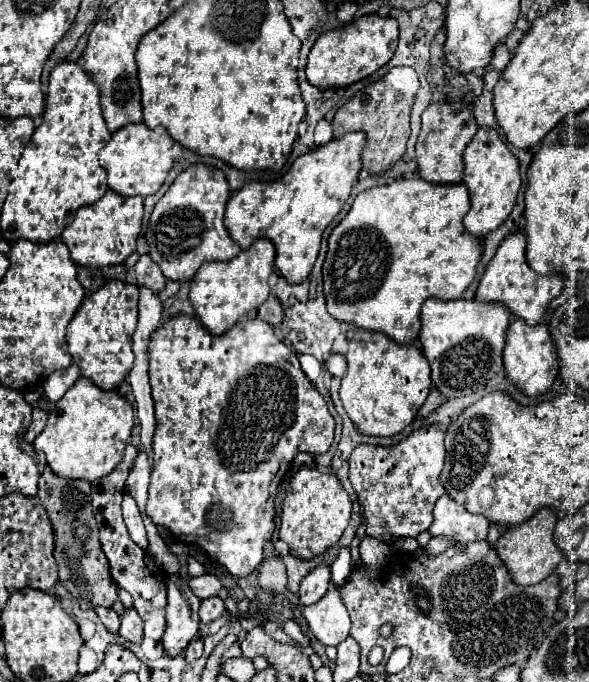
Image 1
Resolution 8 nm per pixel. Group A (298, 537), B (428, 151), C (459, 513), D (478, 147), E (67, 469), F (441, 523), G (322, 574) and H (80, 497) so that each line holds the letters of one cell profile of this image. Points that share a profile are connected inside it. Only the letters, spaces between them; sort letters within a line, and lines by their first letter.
A
B
C F
D
E
G
H

